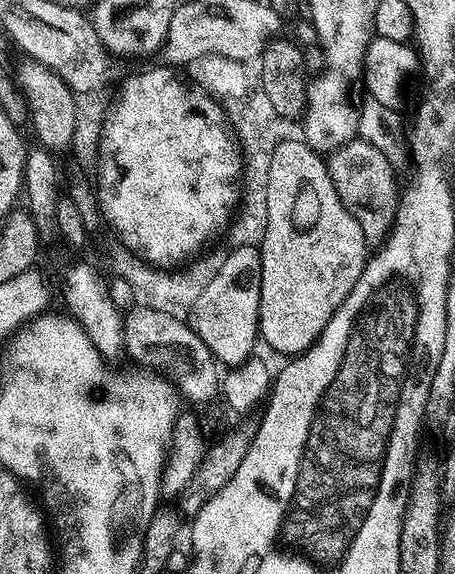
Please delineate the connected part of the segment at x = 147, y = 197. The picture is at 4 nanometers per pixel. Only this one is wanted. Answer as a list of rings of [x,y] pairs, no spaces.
[[[156,67],[145,69],[142,73],[133,73],[121,85],[121,94],[117,97],[117,105],[110,108],[105,126],[101,132],[101,141],[97,145],[95,162],[97,161],[97,185],[95,192],[101,208],[101,215],[106,226],[114,229],[116,240],[120,241],[137,257],[156,267],[177,267],[188,262],[217,232],[224,230],[230,224],[239,204],[239,185],[241,175],[241,151],[237,148],[236,140],[231,132],[231,126],[225,120],[225,113],[220,105],[200,87],[188,85],[180,81],[172,68]]]

